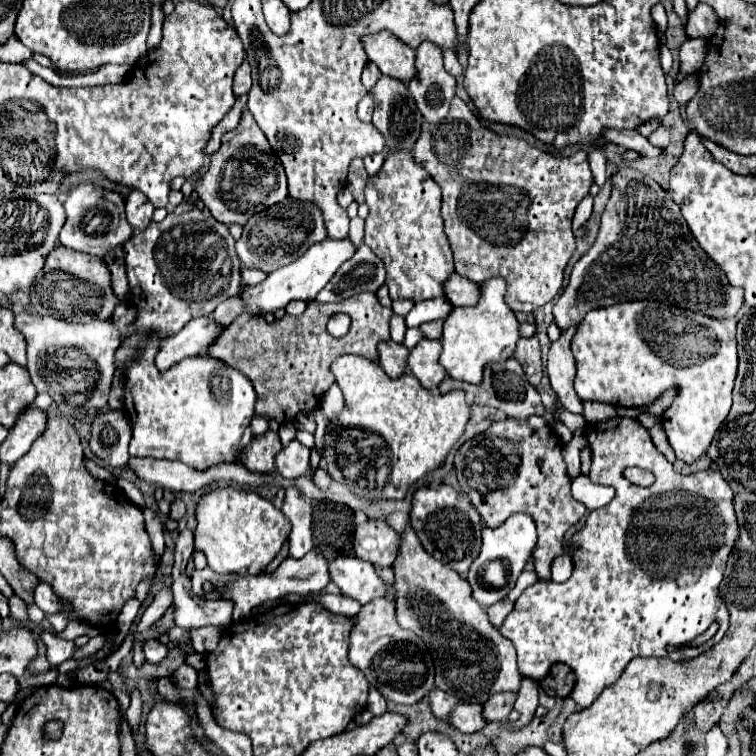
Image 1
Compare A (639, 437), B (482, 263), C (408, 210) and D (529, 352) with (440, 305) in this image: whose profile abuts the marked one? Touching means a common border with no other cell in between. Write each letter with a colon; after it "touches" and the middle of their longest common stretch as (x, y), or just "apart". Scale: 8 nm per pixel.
A: apart
B: apart
C: touches (428, 299)
D: apart

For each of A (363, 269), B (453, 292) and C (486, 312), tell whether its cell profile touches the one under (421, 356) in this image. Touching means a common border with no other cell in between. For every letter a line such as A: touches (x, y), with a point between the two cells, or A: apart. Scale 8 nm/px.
A: apart
B: apart
C: touches (439, 360)

